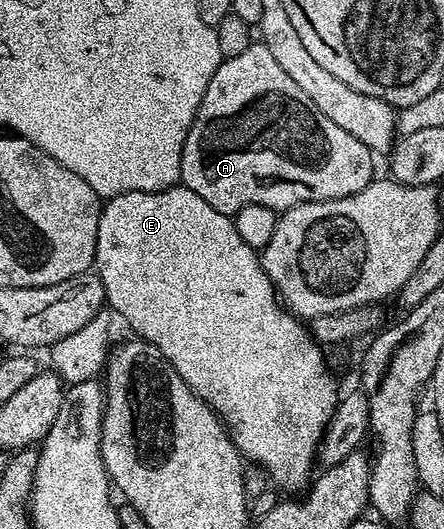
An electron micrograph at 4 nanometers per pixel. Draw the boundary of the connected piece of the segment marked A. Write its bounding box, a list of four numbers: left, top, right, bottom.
[180,43,374,215]

